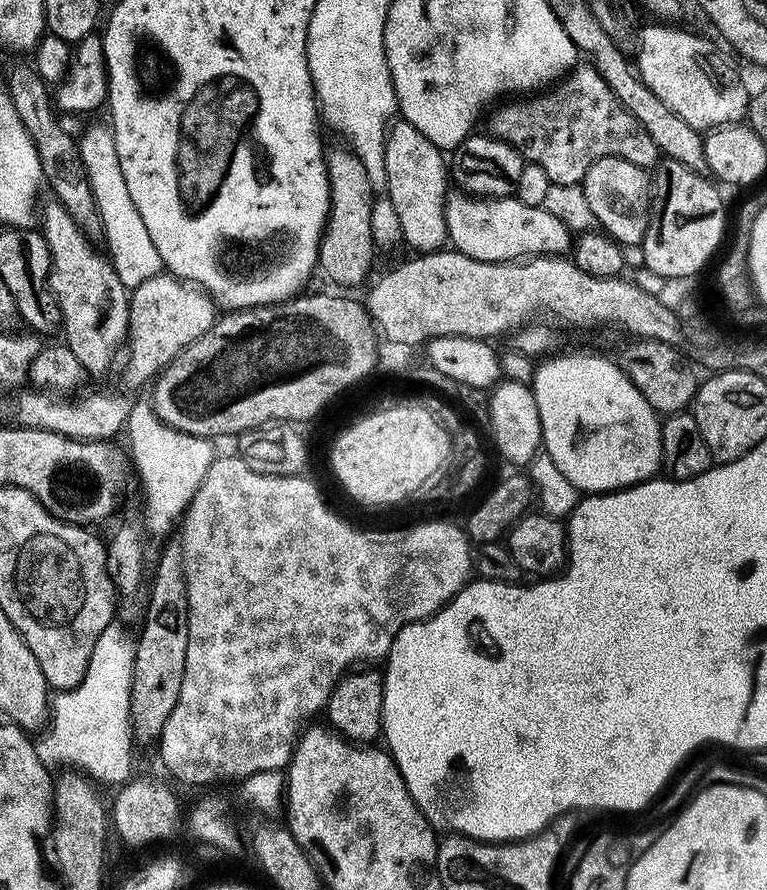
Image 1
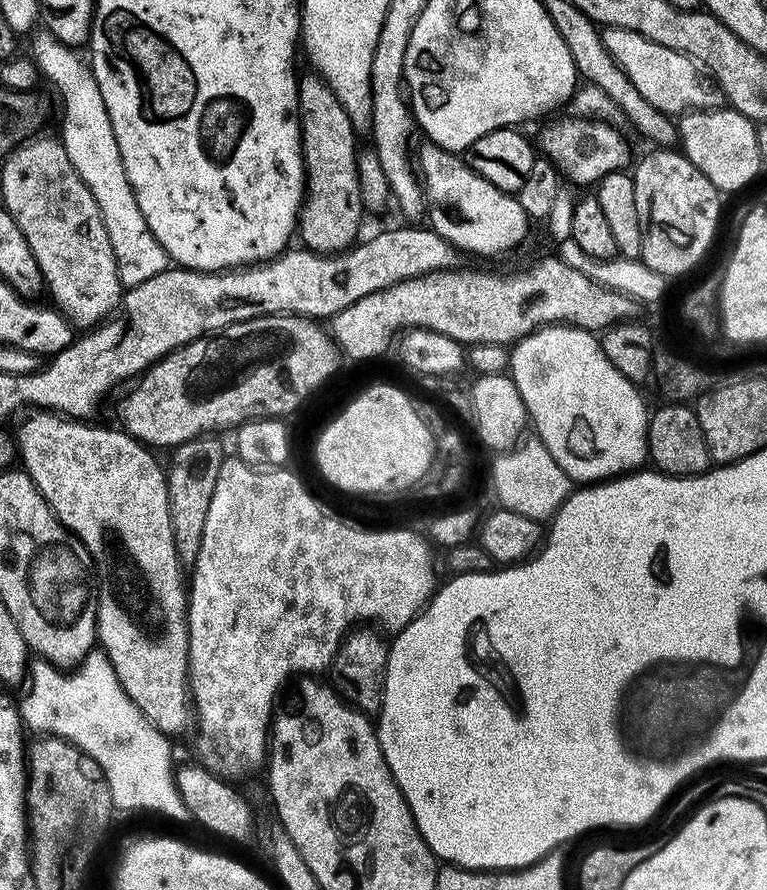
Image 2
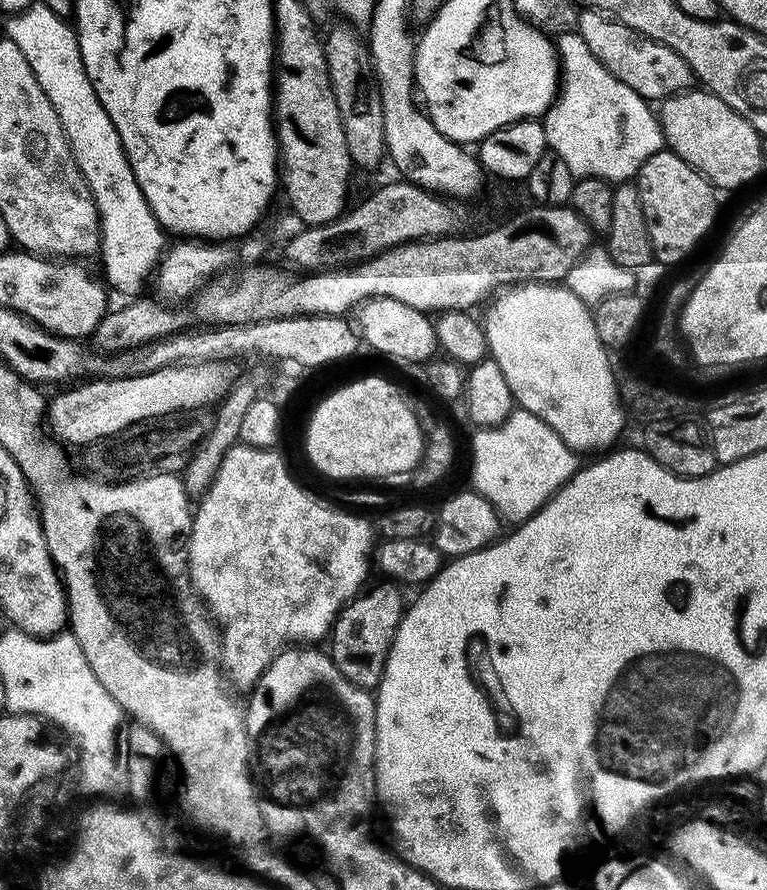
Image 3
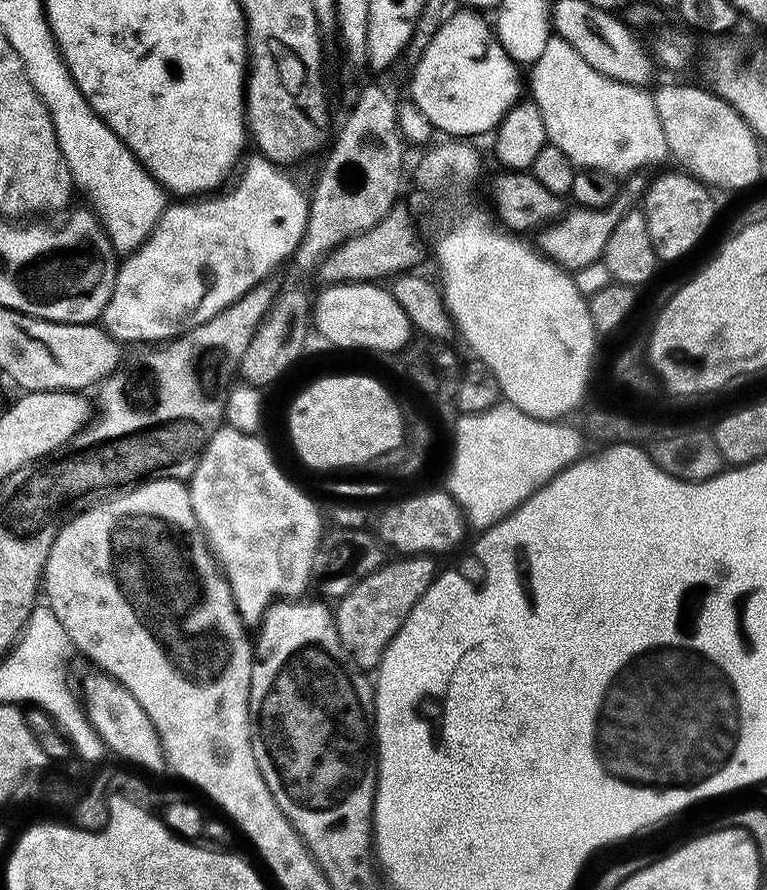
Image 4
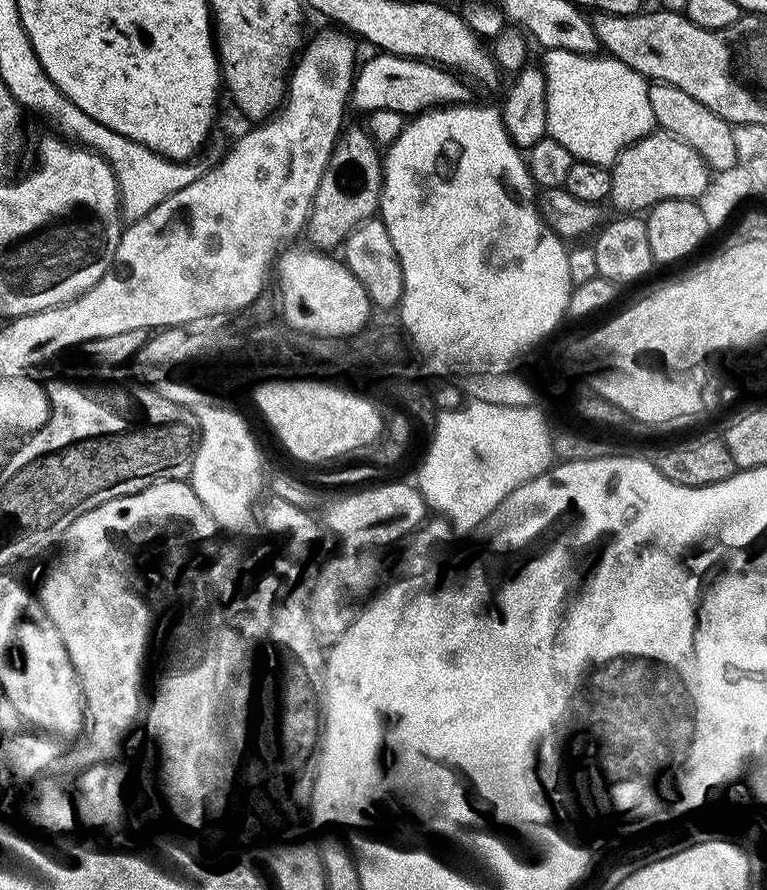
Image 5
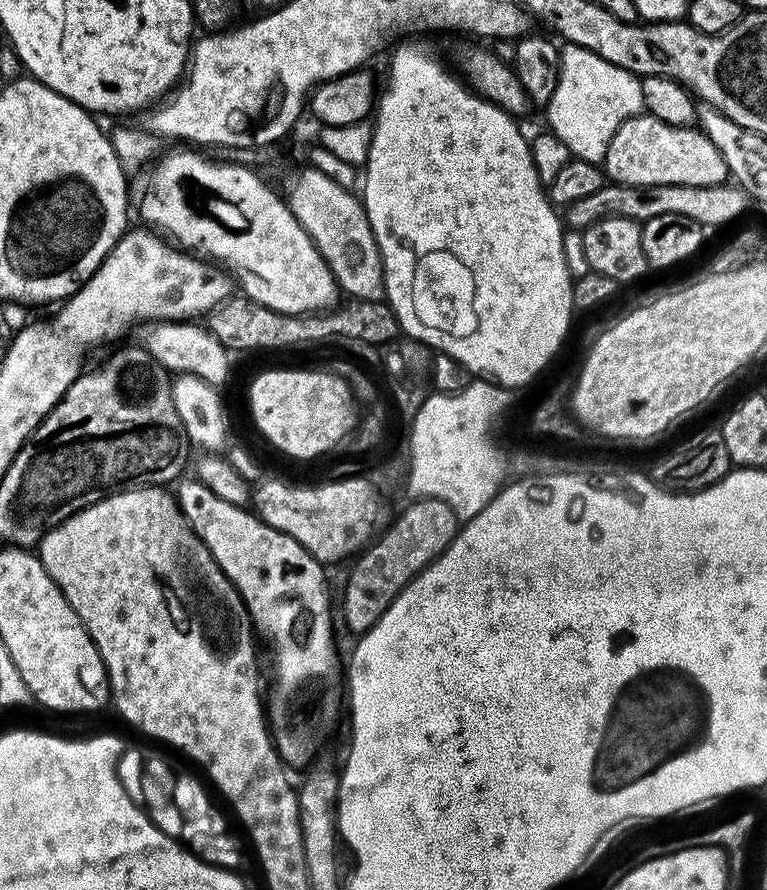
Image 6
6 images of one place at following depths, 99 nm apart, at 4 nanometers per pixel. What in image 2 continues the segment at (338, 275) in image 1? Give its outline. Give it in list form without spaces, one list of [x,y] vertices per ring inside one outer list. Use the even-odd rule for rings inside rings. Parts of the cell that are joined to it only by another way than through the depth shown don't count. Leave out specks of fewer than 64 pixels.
[[[318,74],[312,76],[301,75],[300,86],[300,141],[304,151],[304,174],[306,187],[304,189],[304,202],[300,205],[298,217],[298,236],[304,239],[303,247],[310,252],[321,254],[339,254],[355,245],[360,232],[360,223],[366,219],[362,190],[358,182],[358,162],[356,154],[357,125],[353,124],[350,114],[338,102],[334,90]]]

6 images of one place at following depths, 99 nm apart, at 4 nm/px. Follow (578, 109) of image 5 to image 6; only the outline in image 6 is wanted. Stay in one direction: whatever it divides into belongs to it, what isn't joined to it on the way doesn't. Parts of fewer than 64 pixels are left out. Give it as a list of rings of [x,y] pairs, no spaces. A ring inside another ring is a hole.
[[[568,44],[560,53],[560,77],[554,98],[546,105],[547,127],[571,150],[573,157],[600,164],[608,156],[610,138],[632,116],[645,111],[640,80],[632,73],[598,58],[585,48]]]

